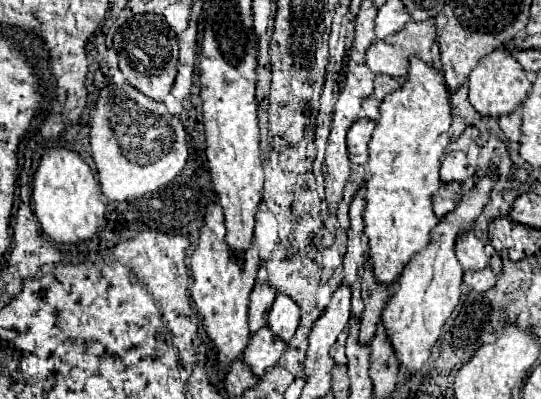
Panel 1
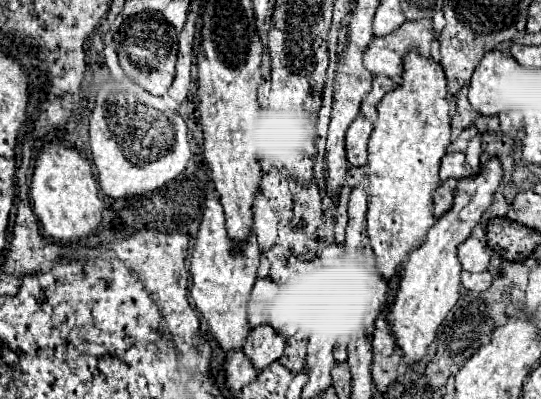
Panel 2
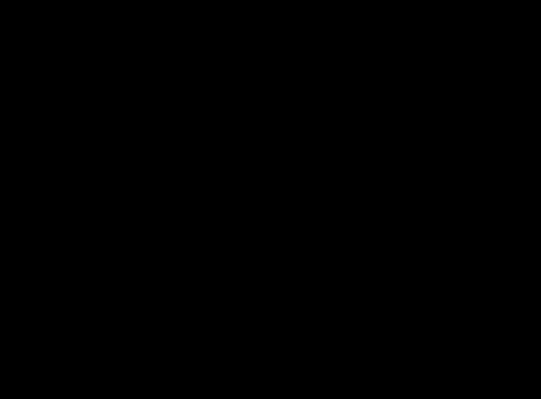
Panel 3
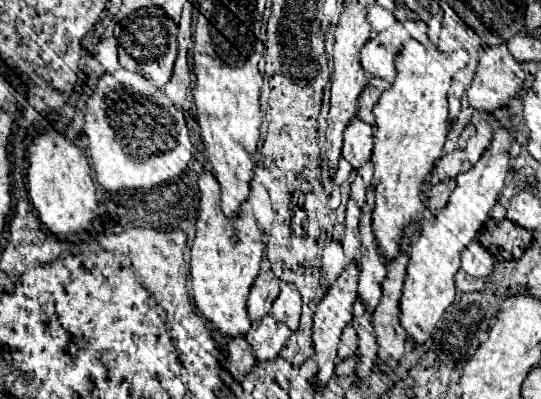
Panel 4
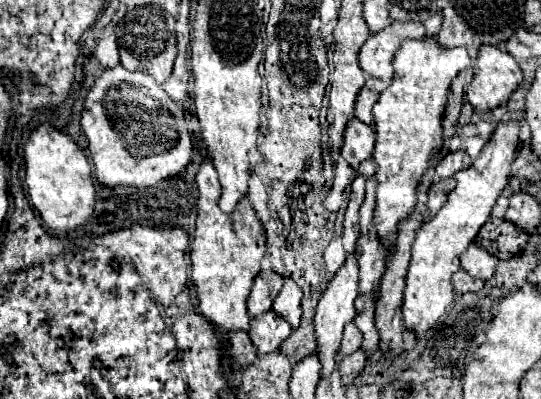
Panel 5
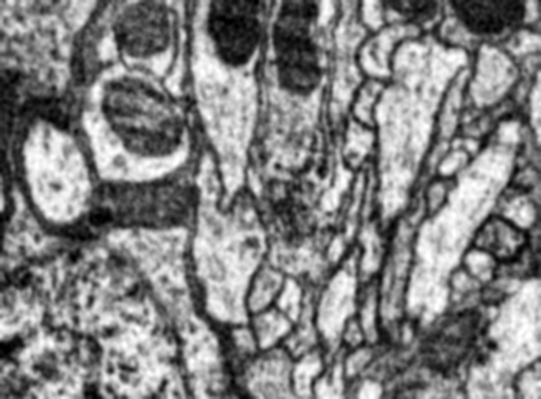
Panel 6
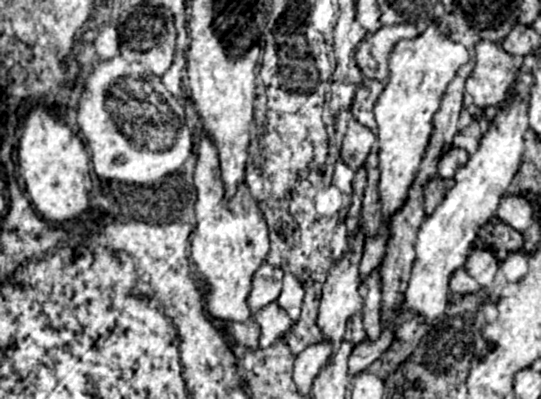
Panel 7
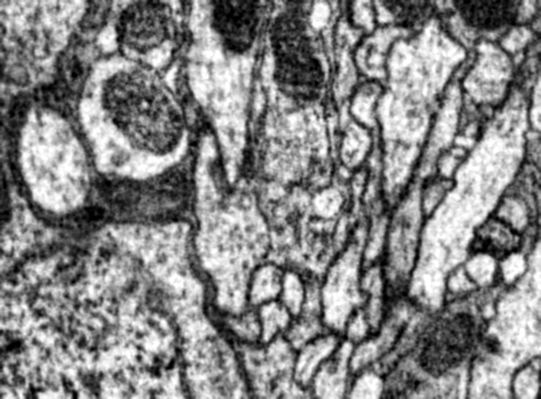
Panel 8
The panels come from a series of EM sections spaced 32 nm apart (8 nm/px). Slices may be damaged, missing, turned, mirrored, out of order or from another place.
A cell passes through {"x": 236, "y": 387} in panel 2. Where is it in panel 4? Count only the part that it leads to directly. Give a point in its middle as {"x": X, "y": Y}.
{"x": 241, "y": 359}

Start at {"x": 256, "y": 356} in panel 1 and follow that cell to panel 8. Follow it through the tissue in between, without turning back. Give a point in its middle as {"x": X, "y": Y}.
{"x": 275, "y": 318}

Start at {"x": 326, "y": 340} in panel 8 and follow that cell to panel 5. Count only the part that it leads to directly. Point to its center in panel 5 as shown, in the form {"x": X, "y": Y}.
{"x": 303, "y": 379}

